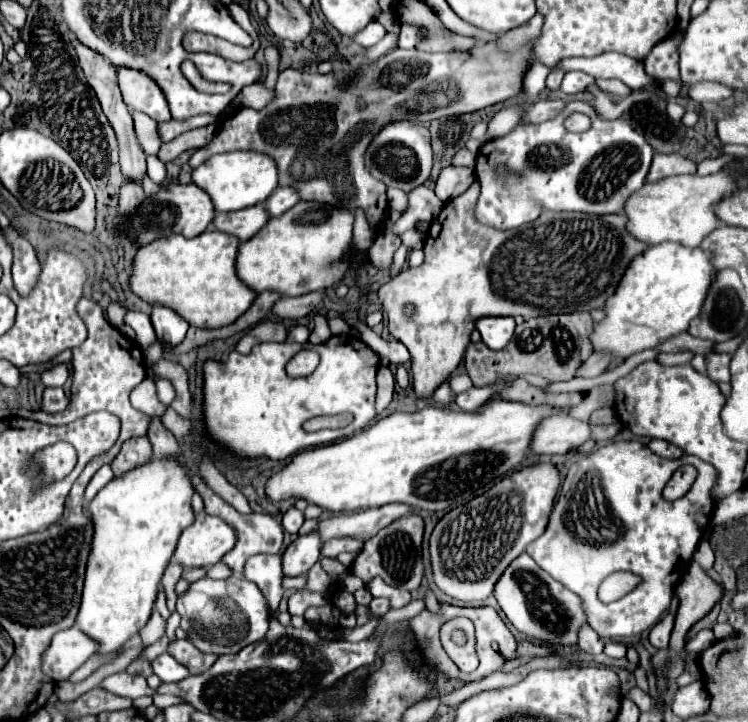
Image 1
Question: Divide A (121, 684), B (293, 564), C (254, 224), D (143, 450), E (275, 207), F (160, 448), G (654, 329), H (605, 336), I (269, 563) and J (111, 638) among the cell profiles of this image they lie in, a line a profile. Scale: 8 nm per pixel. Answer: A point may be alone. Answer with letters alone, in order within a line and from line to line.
A
B
C
D
E
F
G H
I
J

